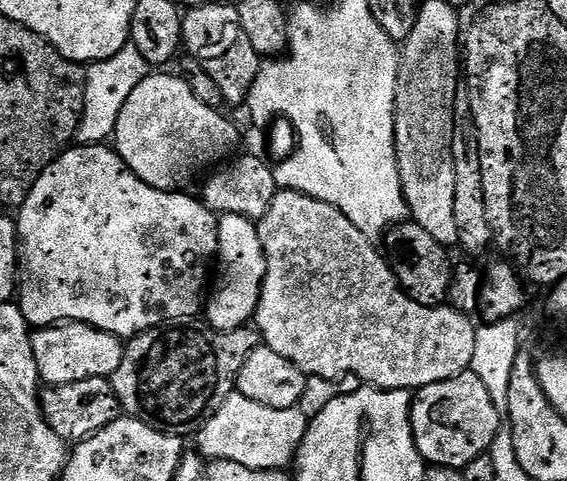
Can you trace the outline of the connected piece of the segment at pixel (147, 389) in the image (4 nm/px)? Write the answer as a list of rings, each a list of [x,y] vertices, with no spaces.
[[[159,326],[141,332],[125,345],[120,370],[109,377],[125,415],[144,422],[144,426],[152,426],[152,430],[189,438],[204,426],[204,422],[208,422],[208,418],[212,418],[212,414],[216,414],[216,410],[220,410],[220,406],[237,389],[240,370],[244,362],[248,362],[248,354],[259,348],[260,337],[250,326],[238,328],[235,332],[216,332],[209,326],[201,327],[181,332],[178,326],[169,330]]]

